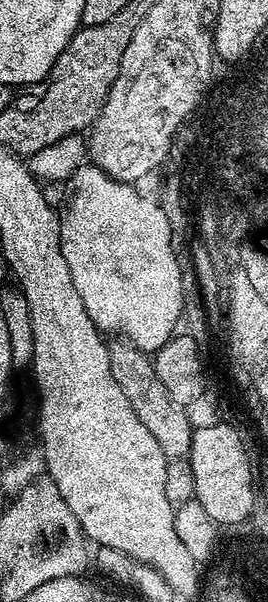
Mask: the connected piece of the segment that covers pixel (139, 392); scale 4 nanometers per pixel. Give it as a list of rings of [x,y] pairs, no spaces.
[[[117,339],[109,346],[111,357],[111,373],[127,399],[131,401],[132,409],[139,421],[143,422],[158,442],[166,458],[184,458],[188,456],[193,427],[189,425],[182,408],[174,405],[168,393],[162,388],[158,375],[154,371],[152,358],[139,350],[132,343]]]

